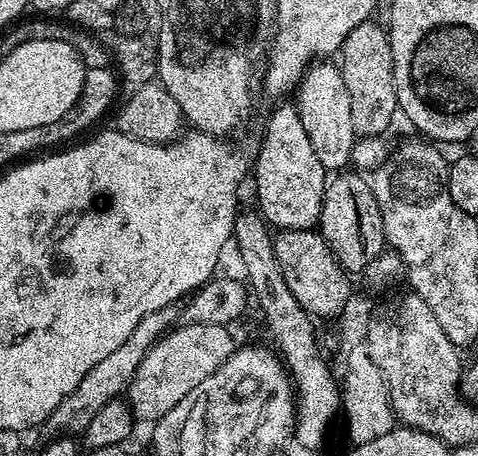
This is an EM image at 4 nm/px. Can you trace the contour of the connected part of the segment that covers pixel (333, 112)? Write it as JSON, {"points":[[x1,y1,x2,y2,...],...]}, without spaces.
{"points":[[319,60,307,67,302,82,297,87,297,105,301,122,305,124,305,132,309,135,309,144,313,144,313,152,317,152,317,160,328,172,339,172,350,163,351,153,357,141,357,135,353,128,353,111,349,108,349,88,345,88,343,71,331,60]]}

